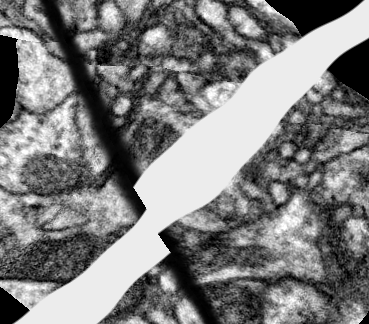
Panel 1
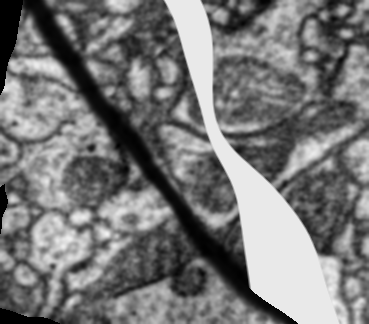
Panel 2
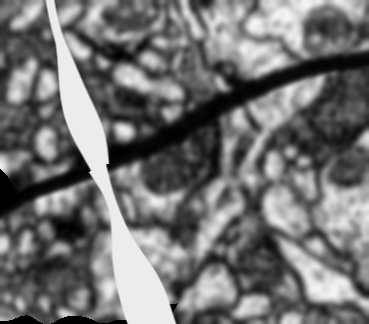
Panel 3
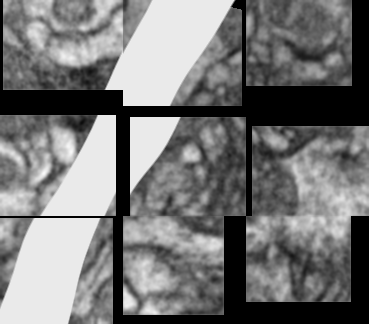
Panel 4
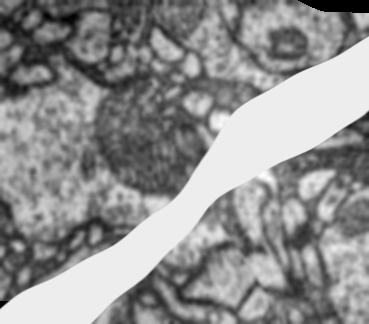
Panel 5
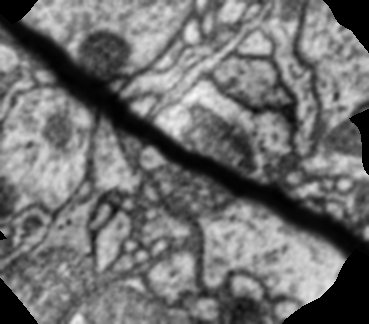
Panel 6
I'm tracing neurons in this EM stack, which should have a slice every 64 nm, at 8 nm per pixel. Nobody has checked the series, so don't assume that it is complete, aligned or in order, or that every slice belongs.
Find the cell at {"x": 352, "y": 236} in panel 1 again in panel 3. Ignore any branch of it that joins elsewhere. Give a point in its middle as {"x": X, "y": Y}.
{"x": 82, "y": 299}

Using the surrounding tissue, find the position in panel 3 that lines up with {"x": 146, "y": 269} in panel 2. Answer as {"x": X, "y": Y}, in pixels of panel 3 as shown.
{"x": 359, "y": 109}

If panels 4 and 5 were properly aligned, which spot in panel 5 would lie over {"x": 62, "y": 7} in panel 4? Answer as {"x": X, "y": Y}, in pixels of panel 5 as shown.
{"x": 298, "y": 48}

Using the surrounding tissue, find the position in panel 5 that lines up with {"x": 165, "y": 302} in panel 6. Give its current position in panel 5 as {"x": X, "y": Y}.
{"x": 69, "y": 13}

